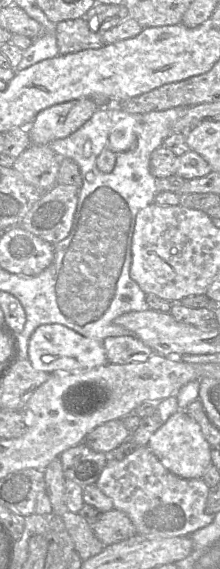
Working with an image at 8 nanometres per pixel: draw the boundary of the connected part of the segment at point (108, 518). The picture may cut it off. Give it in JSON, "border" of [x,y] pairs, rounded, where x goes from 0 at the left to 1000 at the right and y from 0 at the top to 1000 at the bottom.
{"border":[[[523,893],[464,902],[455,912],[414,926],[432,942],[477,961],[623,938],[618,928],[577,903]]]}

